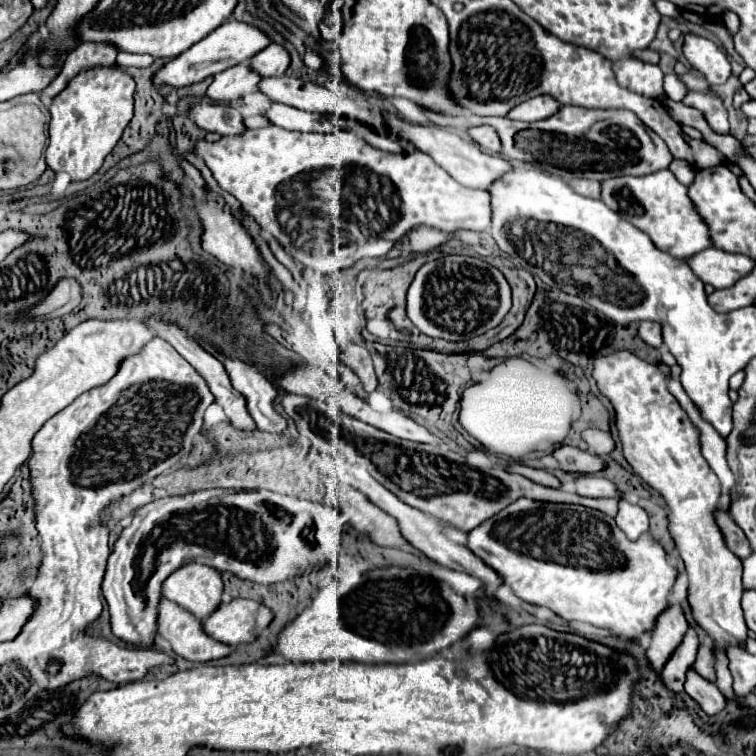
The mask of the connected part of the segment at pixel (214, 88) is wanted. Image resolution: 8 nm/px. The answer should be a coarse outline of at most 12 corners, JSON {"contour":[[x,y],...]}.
{"contour":[[239,63],[217,73],[207,97],[233,103],[259,91],[261,77]]}

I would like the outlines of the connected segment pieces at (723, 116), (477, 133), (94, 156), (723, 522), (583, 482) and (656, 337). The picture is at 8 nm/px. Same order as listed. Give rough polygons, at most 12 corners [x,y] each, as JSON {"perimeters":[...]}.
{"perimeters":[[[687,91],[685,105],[699,109],[719,135],[729,133],[727,111],[715,93]],[[489,125],[467,129],[477,145],[497,155],[501,141]],[[119,65],[77,73],[49,113],[47,165],[89,179],[133,117]],[[715,513],[729,549],[737,557],[753,553],[747,535],[729,513]],[[581,475],[577,493],[583,497],[621,499],[623,491],[605,477]],[[653,321],[639,323],[639,337],[651,347],[663,343],[661,327]]]}

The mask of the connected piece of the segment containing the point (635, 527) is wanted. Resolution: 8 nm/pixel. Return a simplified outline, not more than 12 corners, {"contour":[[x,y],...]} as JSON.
{"contour":[[619,501],[615,523],[629,539],[649,531],[649,515],[639,505]]}

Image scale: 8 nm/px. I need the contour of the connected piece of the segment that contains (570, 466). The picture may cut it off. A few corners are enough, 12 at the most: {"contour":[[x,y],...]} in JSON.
{"contour":[[563,445],[551,453],[565,473],[597,473],[603,459]]}

